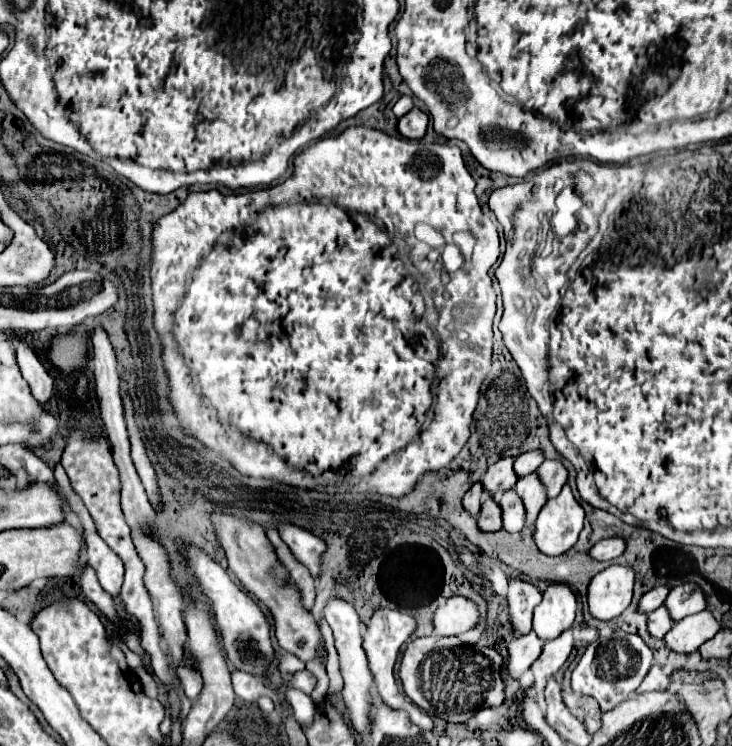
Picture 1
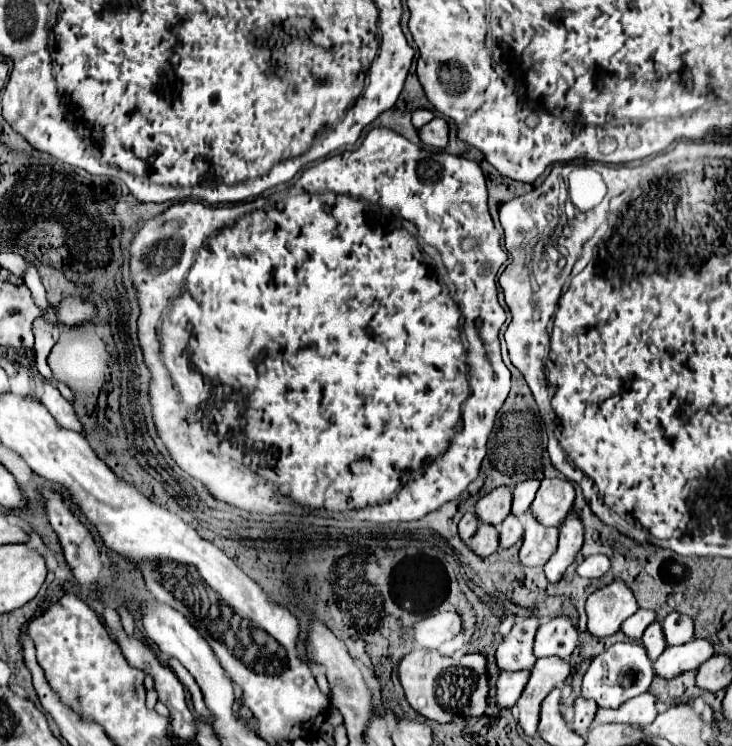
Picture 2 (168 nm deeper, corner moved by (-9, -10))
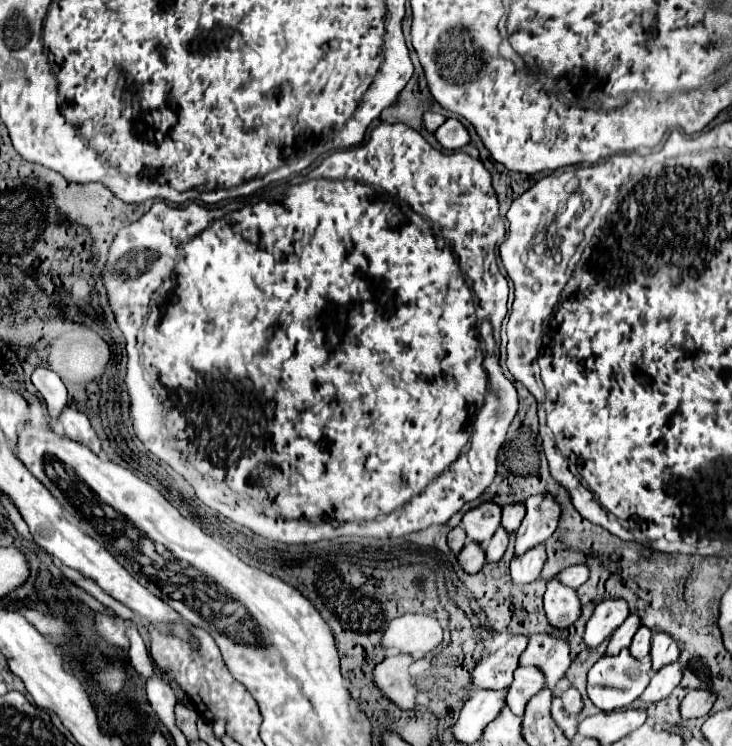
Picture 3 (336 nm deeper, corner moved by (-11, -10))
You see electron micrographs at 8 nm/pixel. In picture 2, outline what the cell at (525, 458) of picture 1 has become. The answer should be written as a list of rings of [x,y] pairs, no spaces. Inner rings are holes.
[[[527,479],[523,483],[519,483],[513,489],[513,503],[511,503],[511,515],[515,517],[523,517],[529,509],[529,503],[533,501],[533,495],[537,493],[539,481],[537,479]]]

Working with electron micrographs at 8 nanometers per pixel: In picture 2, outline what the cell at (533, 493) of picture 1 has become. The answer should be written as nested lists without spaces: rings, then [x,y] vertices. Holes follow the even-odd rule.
[[[529,513],[523,519],[523,545],[519,549],[519,563],[523,567],[543,567],[549,557],[557,551],[557,535],[555,527],[541,527]]]

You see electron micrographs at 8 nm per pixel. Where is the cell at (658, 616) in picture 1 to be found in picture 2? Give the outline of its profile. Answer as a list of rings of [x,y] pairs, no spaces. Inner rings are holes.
[[[653,621],[653,623],[645,629],[641,641],[643,641],[643,647],[645,647],[649,659],[655,661],[655,659],[661,655],[661,651],[665,649],[665,639],[663,639],[663,631],[661,631],[661,623],[659,623],[659,621]]]

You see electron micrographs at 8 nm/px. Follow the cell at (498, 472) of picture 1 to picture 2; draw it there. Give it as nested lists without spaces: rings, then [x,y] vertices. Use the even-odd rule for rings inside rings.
[[[497,487],[485,497],[481,497],[475,505],[475,517],[483,523],[497,527],[509,515],[509,503],[513,499],[511,487]]]

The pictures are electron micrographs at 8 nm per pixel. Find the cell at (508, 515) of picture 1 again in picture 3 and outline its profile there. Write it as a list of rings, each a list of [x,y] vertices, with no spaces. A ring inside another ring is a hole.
[[[499,527],[493,535],[493,539],[489,541],[489,547],[485,549],[487,561],[499,561],[505,553],[507,545],[509,545],[509,535],[507,535],[507,531],[503,531],[503,527]]]

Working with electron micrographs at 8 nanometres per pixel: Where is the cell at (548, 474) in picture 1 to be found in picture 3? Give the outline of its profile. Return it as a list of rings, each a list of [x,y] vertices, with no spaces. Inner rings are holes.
[[[531,495],[527,499],[527,515],[517,529],[515,553],[521,555],[527,549],[543,543],[553,535],[559,525],[559,503],[555,503],[555,495]]]

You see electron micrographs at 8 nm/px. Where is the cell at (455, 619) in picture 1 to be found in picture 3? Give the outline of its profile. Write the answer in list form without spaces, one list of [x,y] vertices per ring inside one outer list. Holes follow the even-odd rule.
[[[403,615],[389,623],[383,645],[395,653],[409,653],[417,659],[439,647],[443,641],[443,629],[431,615]]]

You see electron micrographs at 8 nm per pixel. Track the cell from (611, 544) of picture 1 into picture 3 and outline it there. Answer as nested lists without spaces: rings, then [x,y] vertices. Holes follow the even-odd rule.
[[[583,563],[571,565],[571,567],[567,567],[565,571],[561,571],[561,573],[557,575],[557,579],[559,579],[563,585],[567,585],[567,587],[577,589],[577,587],[581,587],[581,585],[589,579],[589,567],[583,565]]]

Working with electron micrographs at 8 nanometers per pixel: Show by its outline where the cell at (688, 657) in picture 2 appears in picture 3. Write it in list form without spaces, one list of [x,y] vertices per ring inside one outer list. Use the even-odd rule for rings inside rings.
[[[679,661],[675,663],[669,663],[667,667],[661,667],[653,677],[651,677],[651,683],[649,687],[643,691],[641,699],[643,701],[649,701],[649,703],[655,703],[659,699],[665,699],[683,679],[683,665]]]

